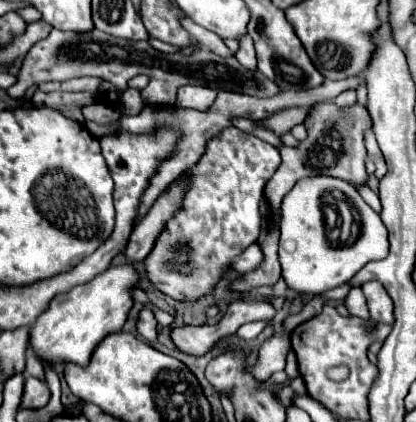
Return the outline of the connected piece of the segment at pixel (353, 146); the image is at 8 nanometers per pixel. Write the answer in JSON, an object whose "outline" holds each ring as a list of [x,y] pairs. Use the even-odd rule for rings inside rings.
{"outline":[[[321,101],[315,103],[315,107],[307,115],[307,133],[309,137],[301,141],[295,149],[291,147],[281,147],[281,165],[275,171],[275,175],[269,179],[265,185],[265,197],[273,207],[281,205],[281,199],[287,195],[287,191],[303,177],[309,175],[331,175],[331,177],[341,177],[351,181],[353,185],[365,183],[367,181],[367,171],[365,171],[365,131],[373,127],[369,111],[355,103],[351,107],[337,107],[333,101]]]}

